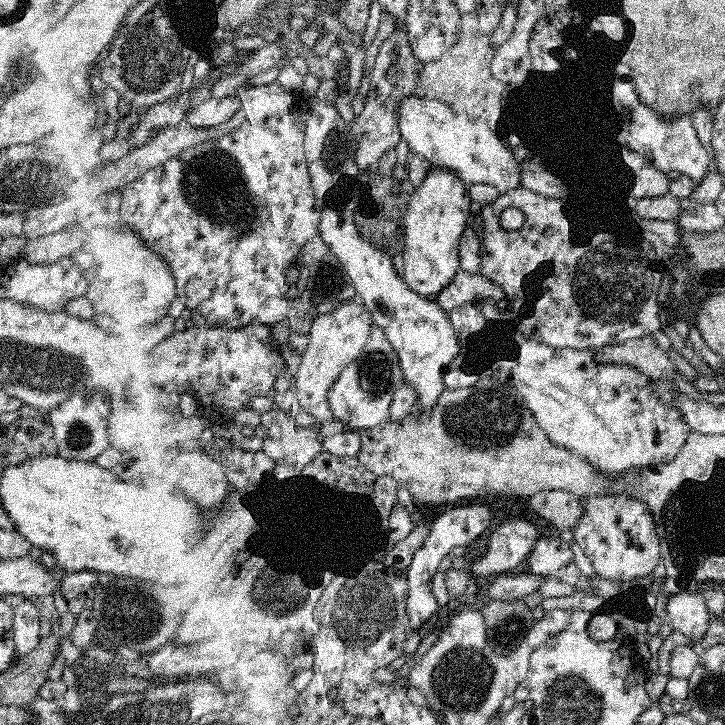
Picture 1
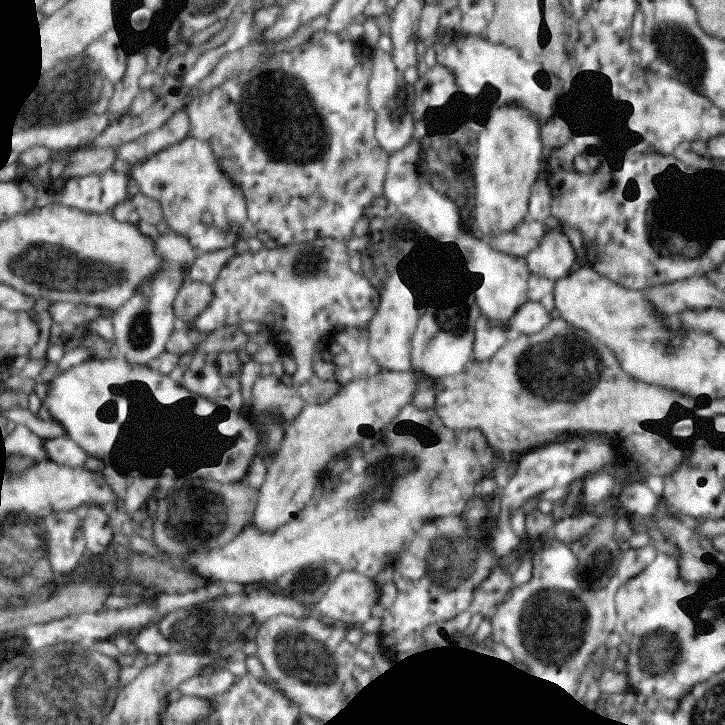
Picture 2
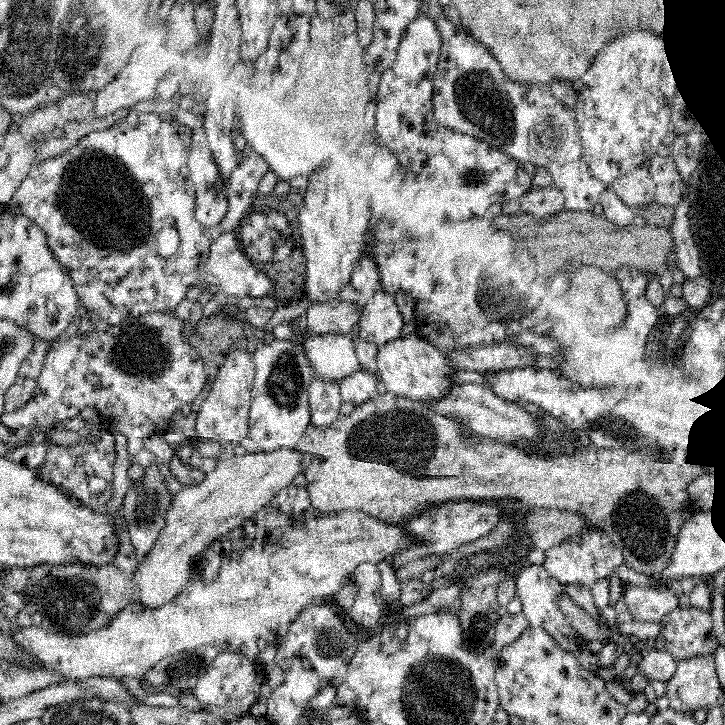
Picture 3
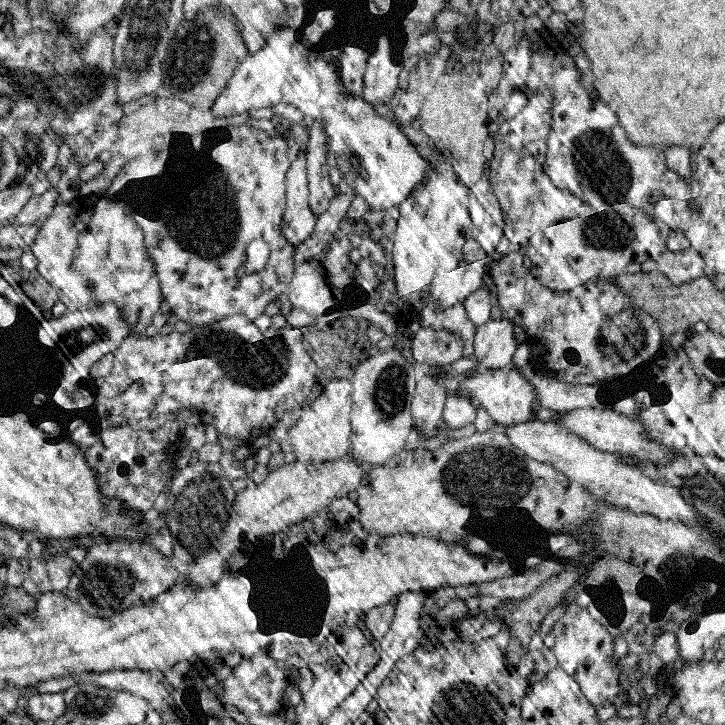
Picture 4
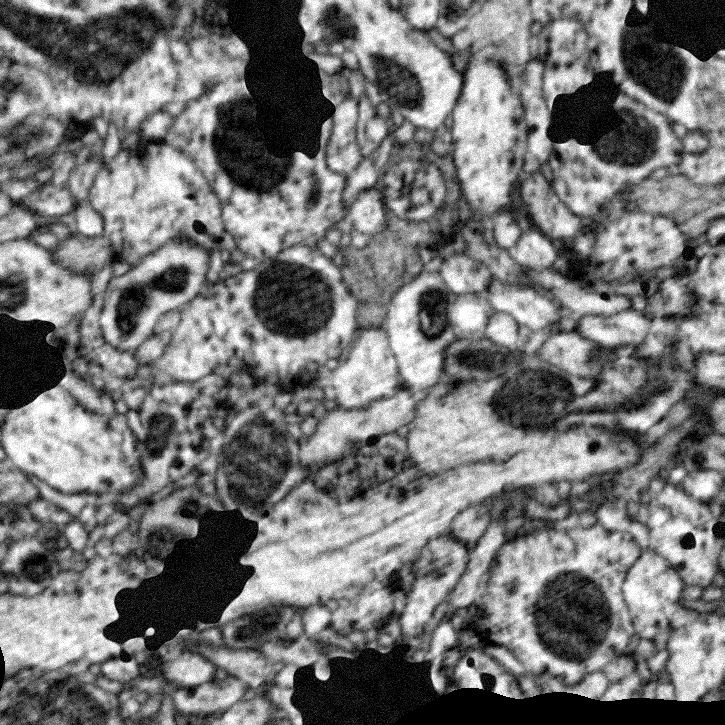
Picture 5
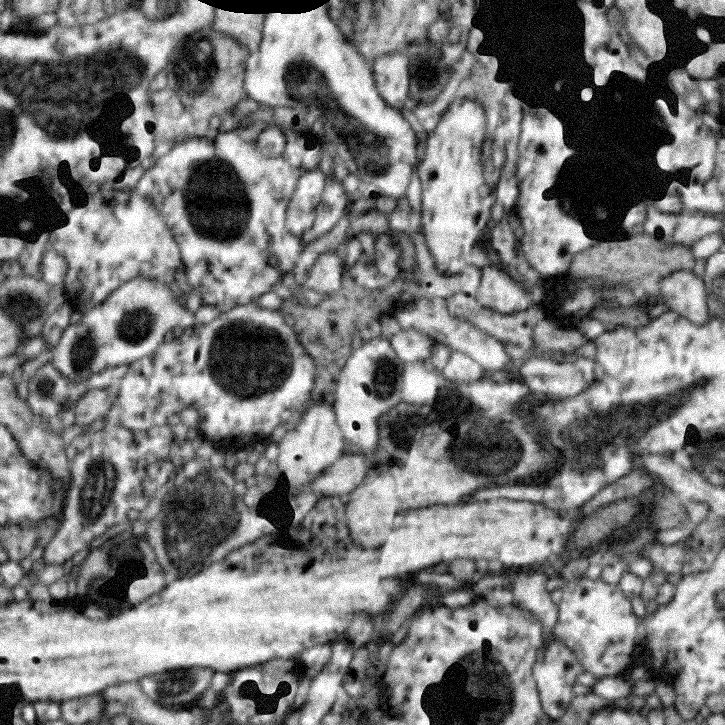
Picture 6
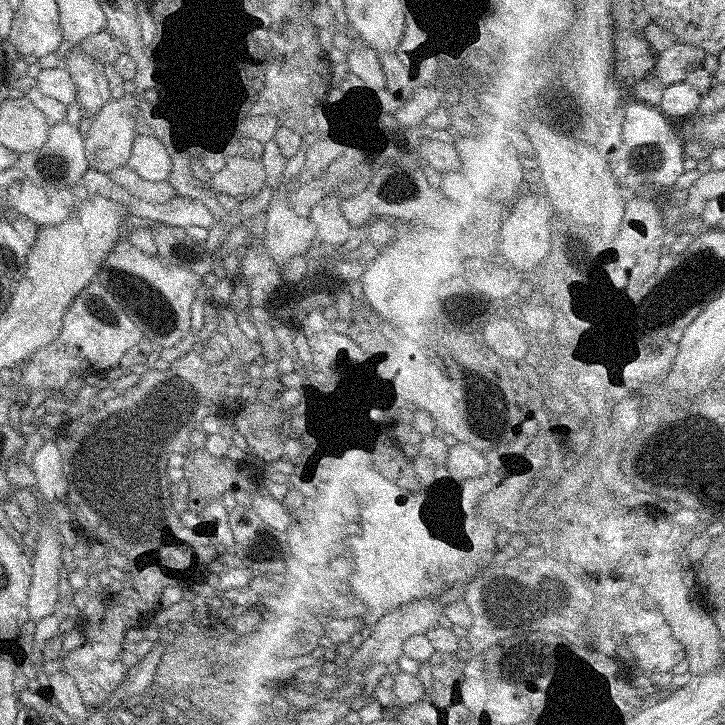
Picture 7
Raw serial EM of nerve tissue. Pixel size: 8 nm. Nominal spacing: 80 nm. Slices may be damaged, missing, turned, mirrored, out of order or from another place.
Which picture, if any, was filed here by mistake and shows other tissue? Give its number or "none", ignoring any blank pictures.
7

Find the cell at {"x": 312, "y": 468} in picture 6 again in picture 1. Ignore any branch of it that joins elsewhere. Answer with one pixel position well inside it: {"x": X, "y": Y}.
{"x": 336, "y": 339}

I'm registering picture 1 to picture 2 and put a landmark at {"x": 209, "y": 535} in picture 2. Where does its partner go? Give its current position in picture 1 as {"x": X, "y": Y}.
{"x": 139, "y": 631}

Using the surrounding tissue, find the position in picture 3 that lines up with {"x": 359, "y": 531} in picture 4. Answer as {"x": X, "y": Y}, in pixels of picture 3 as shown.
{"x": 309, "y": 517}

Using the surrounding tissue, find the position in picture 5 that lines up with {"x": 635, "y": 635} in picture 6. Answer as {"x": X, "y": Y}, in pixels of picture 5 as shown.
{"x": 724, "y": 546}

